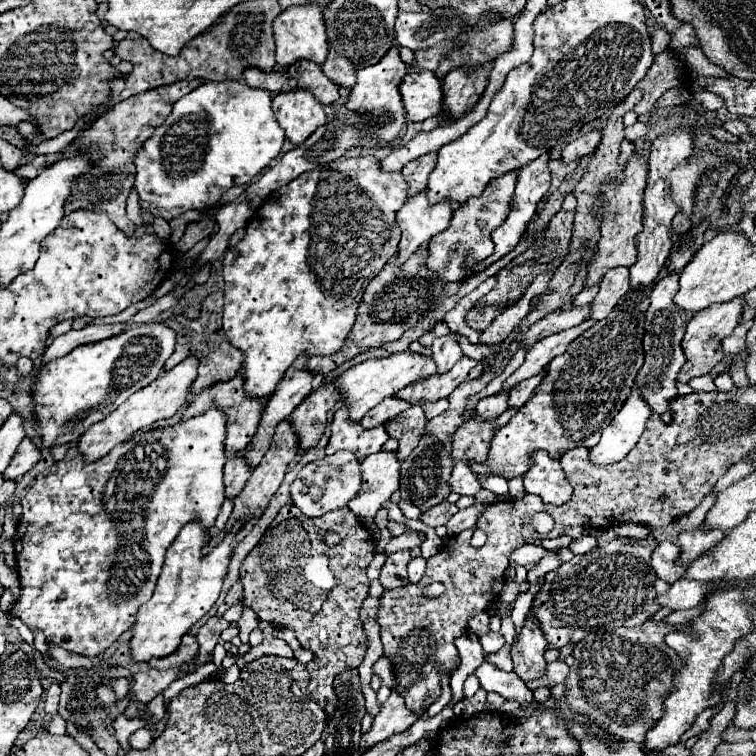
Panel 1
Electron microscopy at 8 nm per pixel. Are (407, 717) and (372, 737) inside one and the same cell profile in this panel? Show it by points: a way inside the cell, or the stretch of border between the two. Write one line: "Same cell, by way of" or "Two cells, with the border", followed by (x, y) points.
Same cell, by way of (389, 727)

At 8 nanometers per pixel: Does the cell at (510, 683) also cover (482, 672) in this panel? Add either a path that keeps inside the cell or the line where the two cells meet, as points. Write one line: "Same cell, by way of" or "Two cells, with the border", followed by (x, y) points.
Same cell, by way of (496, 678)

